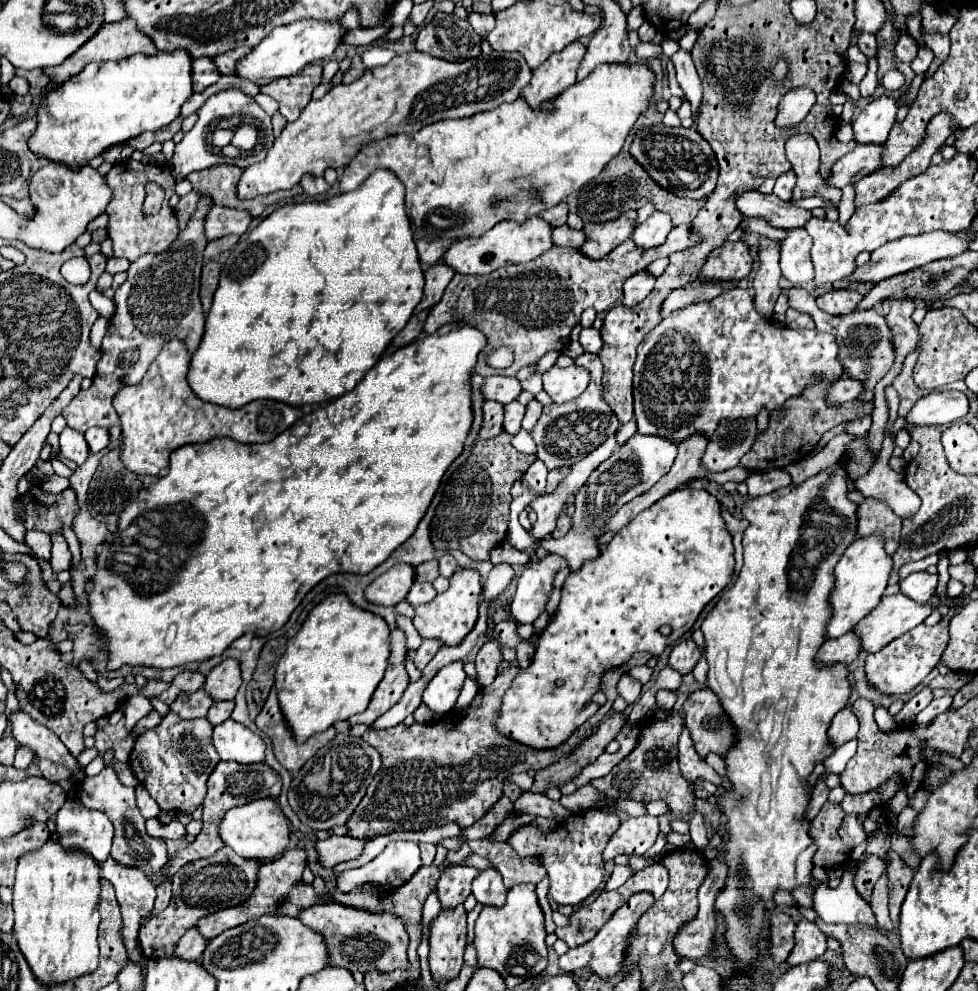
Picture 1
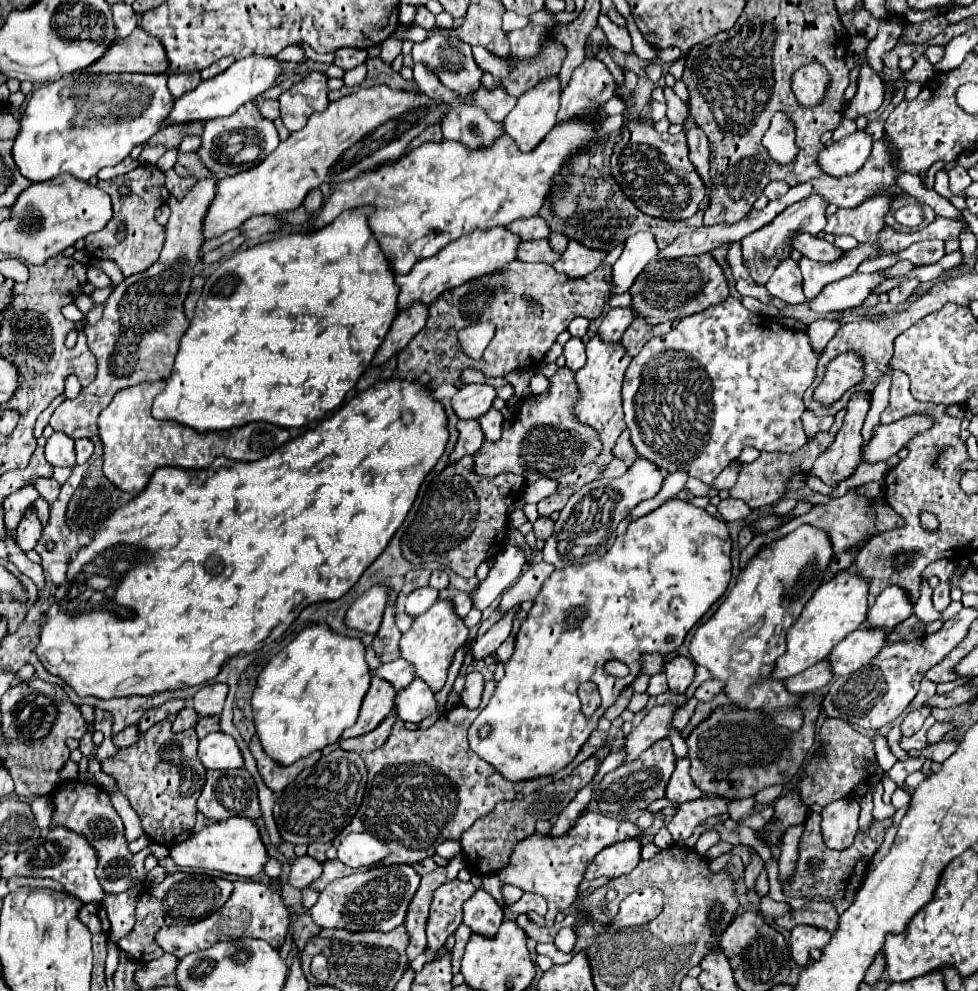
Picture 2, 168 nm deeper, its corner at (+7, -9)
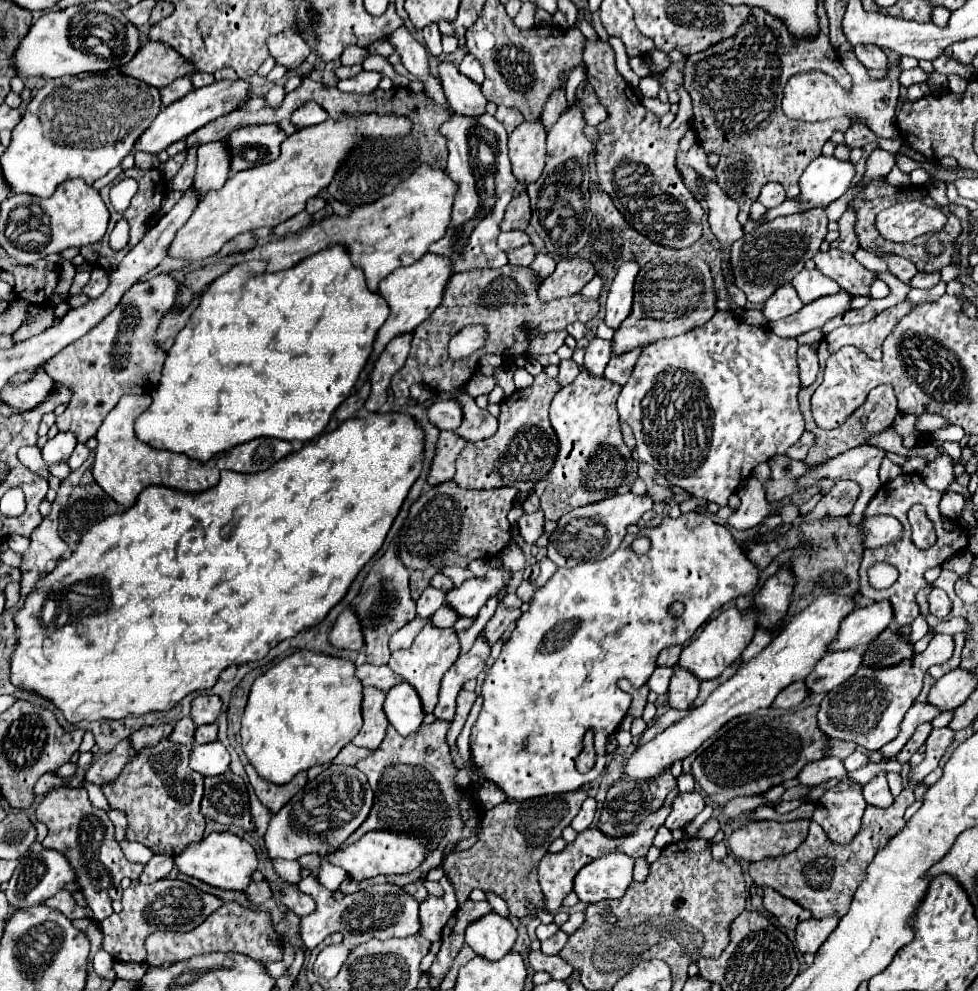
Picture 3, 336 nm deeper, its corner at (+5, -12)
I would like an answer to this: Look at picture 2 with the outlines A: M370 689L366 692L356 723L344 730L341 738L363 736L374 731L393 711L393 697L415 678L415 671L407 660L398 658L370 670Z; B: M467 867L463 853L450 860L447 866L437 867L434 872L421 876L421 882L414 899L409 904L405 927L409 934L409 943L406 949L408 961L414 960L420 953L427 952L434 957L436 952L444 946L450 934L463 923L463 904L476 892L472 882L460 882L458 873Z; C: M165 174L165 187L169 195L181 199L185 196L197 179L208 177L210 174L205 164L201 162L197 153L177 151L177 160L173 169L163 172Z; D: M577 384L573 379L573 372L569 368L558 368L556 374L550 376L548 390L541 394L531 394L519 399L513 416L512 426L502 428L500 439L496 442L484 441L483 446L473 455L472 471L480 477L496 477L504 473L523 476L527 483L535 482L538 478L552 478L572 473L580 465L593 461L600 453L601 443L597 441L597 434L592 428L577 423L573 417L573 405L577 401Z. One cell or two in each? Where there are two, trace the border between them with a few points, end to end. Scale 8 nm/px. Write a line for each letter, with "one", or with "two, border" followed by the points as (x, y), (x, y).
A: two, border (371, 677), (375, 675), (387, 681), (395, 691)
B: two, border (456, 880), (448, 880), (435, 890), (430, 904), (430, 912), (426, 920), (426, 951)
C: two, border (172, 170), (180, 175), (190, 174), (197, 178)
D: one

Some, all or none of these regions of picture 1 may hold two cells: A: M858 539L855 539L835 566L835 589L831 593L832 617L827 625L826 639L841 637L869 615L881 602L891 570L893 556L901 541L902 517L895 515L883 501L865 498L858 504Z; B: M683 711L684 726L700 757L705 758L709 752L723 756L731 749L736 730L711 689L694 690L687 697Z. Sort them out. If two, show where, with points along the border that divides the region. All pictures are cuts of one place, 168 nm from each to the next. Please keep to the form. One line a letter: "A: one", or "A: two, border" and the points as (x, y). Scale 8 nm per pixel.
A: two, border (858, 537), (879, 529), (885, 536), (885, 550), (891, 556)
B: one

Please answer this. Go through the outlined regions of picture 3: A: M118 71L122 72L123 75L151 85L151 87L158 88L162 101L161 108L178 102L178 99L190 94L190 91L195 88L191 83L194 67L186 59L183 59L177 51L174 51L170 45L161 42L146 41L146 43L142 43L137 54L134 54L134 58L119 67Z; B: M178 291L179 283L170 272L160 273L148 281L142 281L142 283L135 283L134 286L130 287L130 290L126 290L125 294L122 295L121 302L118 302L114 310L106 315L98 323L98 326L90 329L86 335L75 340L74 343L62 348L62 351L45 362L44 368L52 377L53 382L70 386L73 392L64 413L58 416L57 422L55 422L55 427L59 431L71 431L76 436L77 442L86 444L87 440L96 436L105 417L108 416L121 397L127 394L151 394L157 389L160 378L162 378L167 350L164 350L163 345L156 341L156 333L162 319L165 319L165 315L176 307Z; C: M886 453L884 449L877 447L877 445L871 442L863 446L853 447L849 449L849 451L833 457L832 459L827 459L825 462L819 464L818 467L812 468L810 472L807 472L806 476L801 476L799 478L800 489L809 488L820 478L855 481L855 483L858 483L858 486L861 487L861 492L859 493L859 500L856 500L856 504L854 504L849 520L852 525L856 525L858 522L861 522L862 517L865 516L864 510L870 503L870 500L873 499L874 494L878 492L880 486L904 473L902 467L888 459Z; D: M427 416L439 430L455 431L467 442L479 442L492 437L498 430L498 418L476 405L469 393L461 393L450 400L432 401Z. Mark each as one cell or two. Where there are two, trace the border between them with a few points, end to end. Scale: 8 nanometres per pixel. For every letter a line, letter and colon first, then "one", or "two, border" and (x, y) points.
A: two, border (190, 74), (186, 73), (175, 78), (159, 89)
B: one
C: two, border (886, 457), (879, 464), (877, 471), (879, 480), (883, 484)
D: two, border (455, 397), (461, 405), (462, 412), (461, 422), (455, 430)

